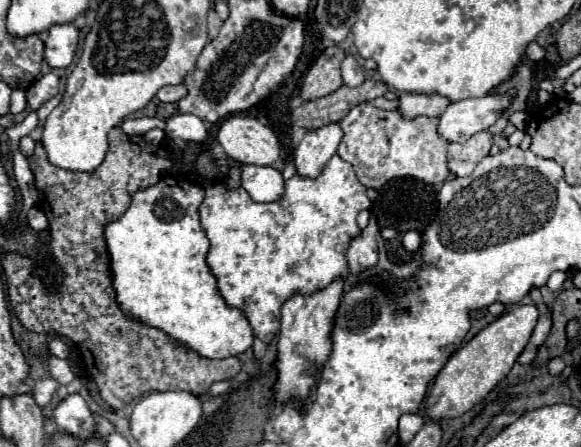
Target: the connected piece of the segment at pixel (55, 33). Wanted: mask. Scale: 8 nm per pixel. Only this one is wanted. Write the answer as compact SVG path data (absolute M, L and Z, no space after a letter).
M72 23L52 25L48 29L44 59L52 69L68 67L74 61L76 47L78 47L78 29Z

